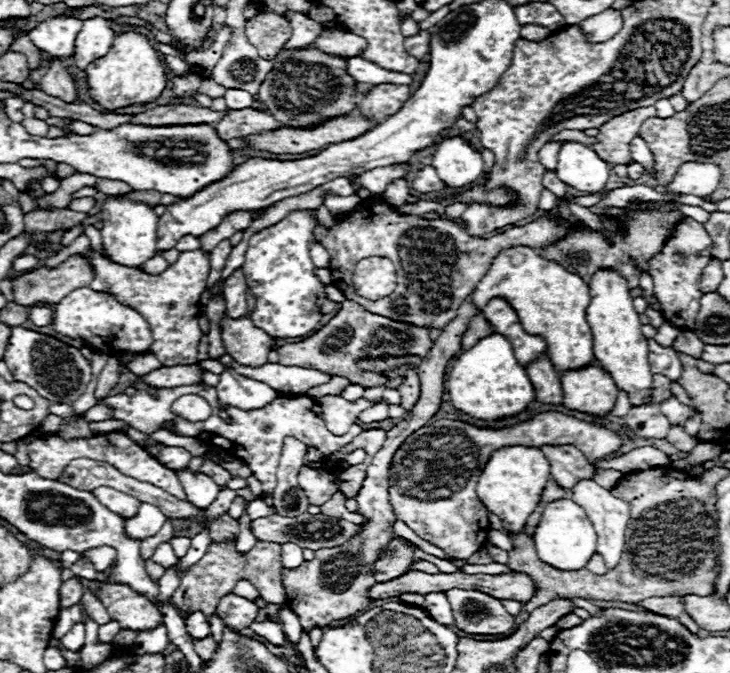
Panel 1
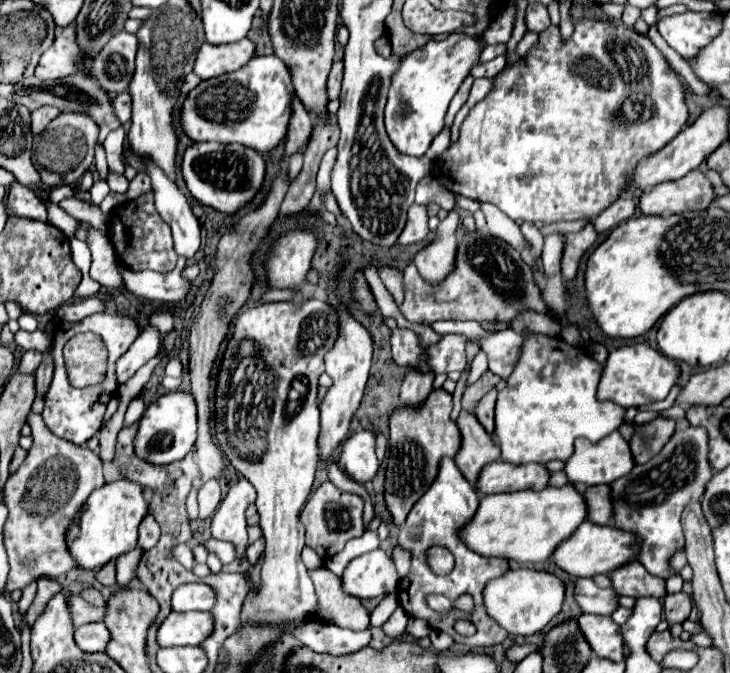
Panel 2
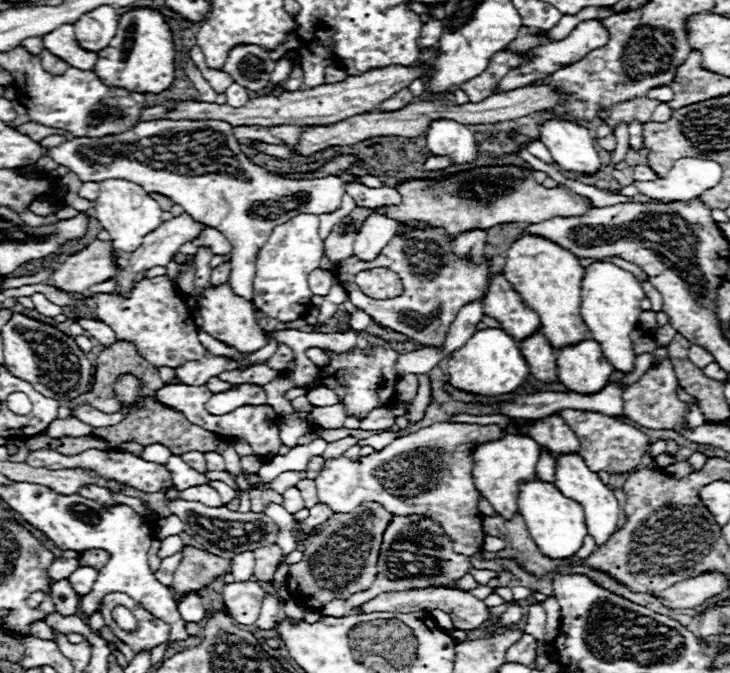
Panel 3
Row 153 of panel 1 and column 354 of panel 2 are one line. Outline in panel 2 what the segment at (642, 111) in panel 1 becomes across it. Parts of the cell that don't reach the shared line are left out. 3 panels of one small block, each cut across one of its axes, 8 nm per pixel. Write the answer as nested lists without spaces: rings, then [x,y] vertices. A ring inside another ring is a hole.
[[[328,568],[310,570],[310,578],[316,586],[318,596],[318,612],[310,616],[310,622],[334,622],[340,628],[364,630],[370,626],[370,616],[356,596],[348,596],[340,586],[340,578],[332,574]]]

